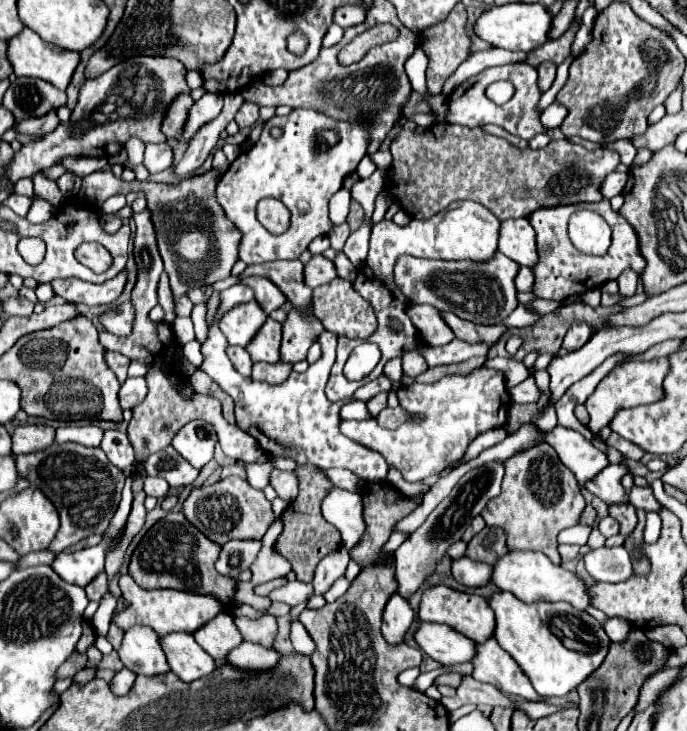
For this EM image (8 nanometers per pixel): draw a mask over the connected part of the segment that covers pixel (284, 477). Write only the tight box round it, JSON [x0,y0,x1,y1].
[269,470,297,504]

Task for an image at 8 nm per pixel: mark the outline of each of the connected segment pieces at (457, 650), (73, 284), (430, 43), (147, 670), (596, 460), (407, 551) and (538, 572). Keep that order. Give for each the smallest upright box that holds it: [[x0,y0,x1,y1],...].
[[413,622,475,666],[51,270,127,306],[419,2,469,94],[117,626,169,676],[545,426,609,484],[395,460,503,600],[493,550,589,610]]

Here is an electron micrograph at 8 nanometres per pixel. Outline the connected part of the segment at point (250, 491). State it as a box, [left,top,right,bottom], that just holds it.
[183,476,275,546]

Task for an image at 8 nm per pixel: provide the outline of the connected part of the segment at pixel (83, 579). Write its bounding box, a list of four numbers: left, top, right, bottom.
[51,540,107,586]

